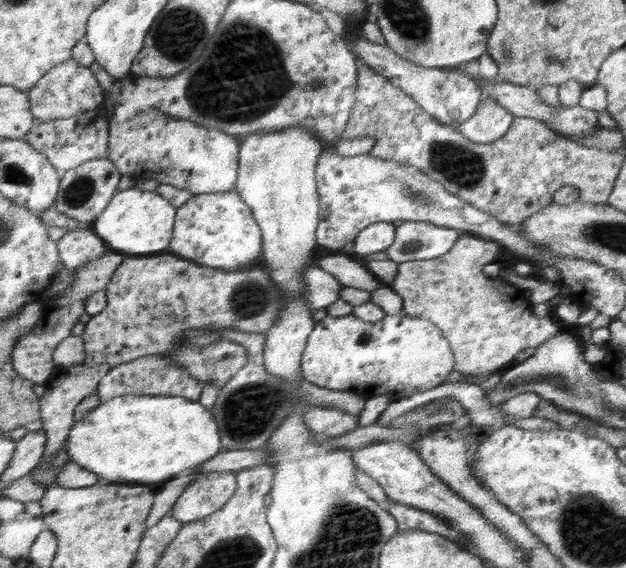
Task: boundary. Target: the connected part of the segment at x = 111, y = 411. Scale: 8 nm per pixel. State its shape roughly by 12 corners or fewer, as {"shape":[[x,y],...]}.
{"shape":[[120,395],[75,422],[70,461],[111,483],[192,473],[218,421],[184,396]]}

